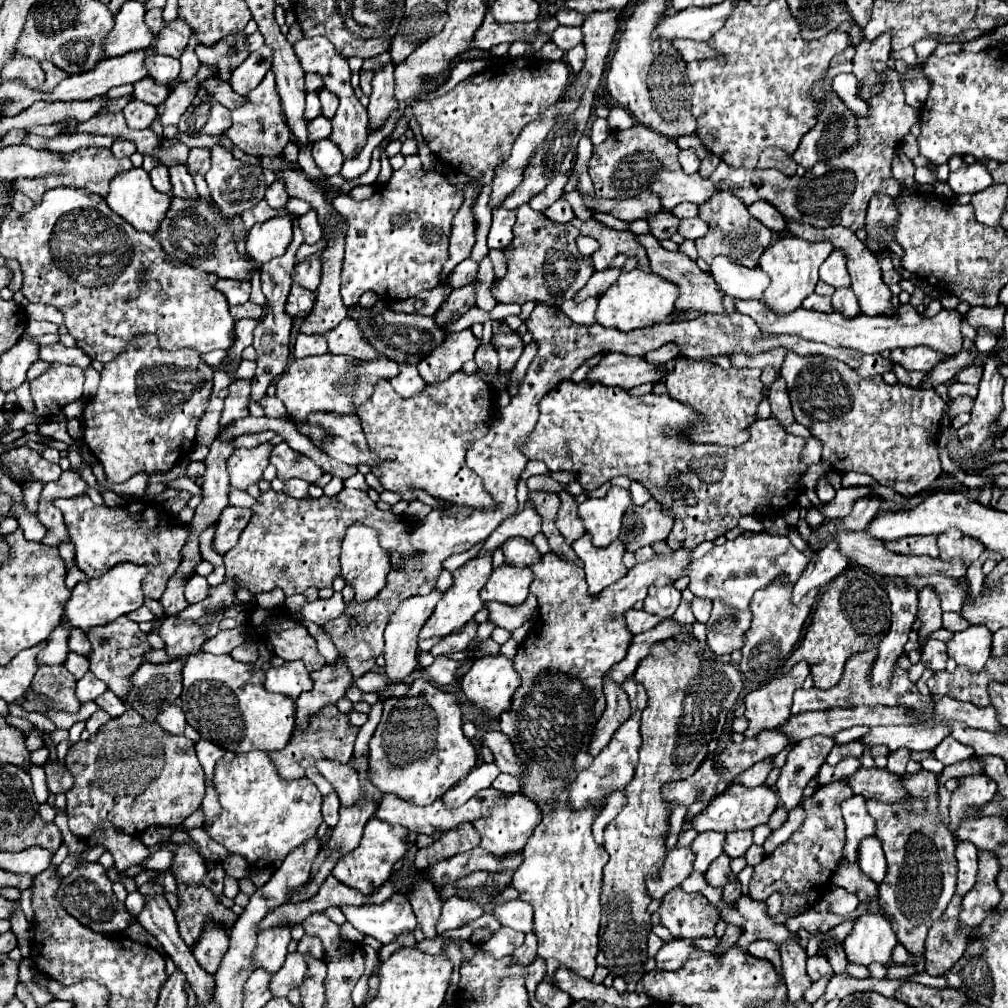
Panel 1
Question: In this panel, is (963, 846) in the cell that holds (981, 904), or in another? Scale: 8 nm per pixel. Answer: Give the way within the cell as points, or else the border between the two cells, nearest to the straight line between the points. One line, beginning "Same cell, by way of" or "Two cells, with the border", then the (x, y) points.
Two cells, with the border (963, 898), (975, 887), (976, 877), (979, 871), (979, 850)

